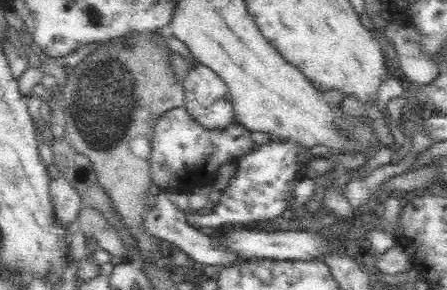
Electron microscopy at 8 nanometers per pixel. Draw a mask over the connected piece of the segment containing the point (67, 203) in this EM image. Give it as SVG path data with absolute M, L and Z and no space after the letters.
M65 178L50 180L49 201L51 202L51 223L67 233L73 223L78 222L81 200L75 188Z

